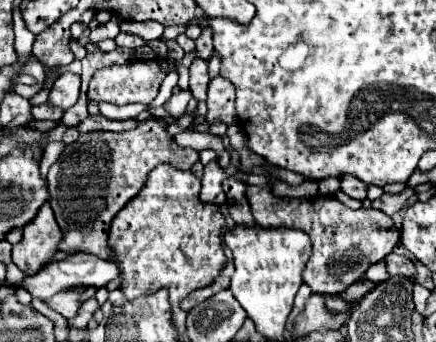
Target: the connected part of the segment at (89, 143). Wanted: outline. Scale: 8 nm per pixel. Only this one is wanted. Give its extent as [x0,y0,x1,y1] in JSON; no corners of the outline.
[47,118,199,258]

